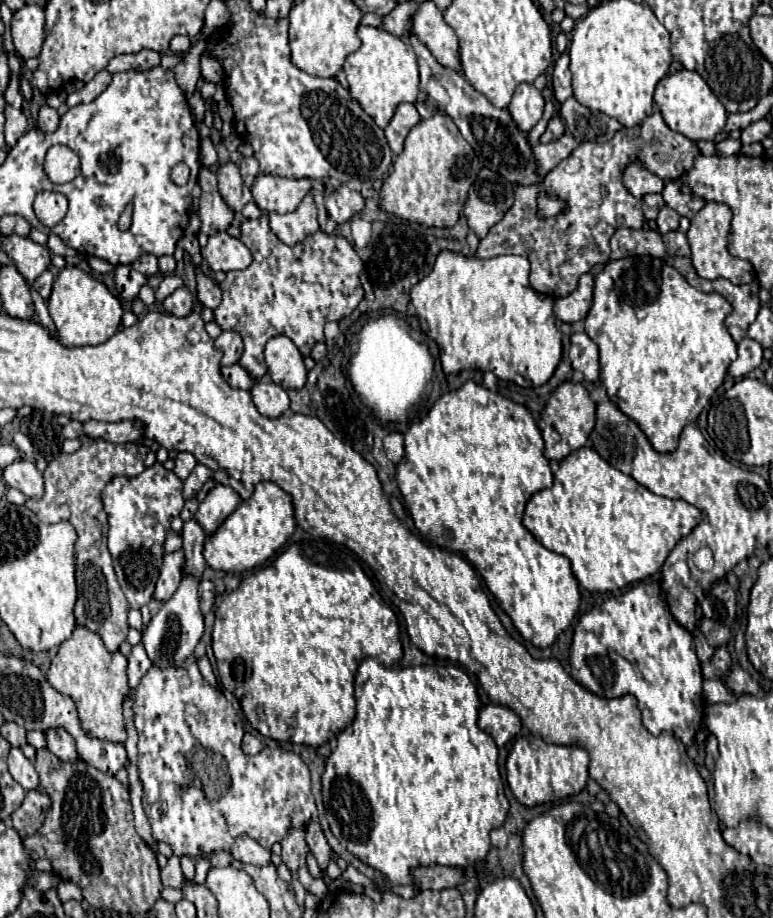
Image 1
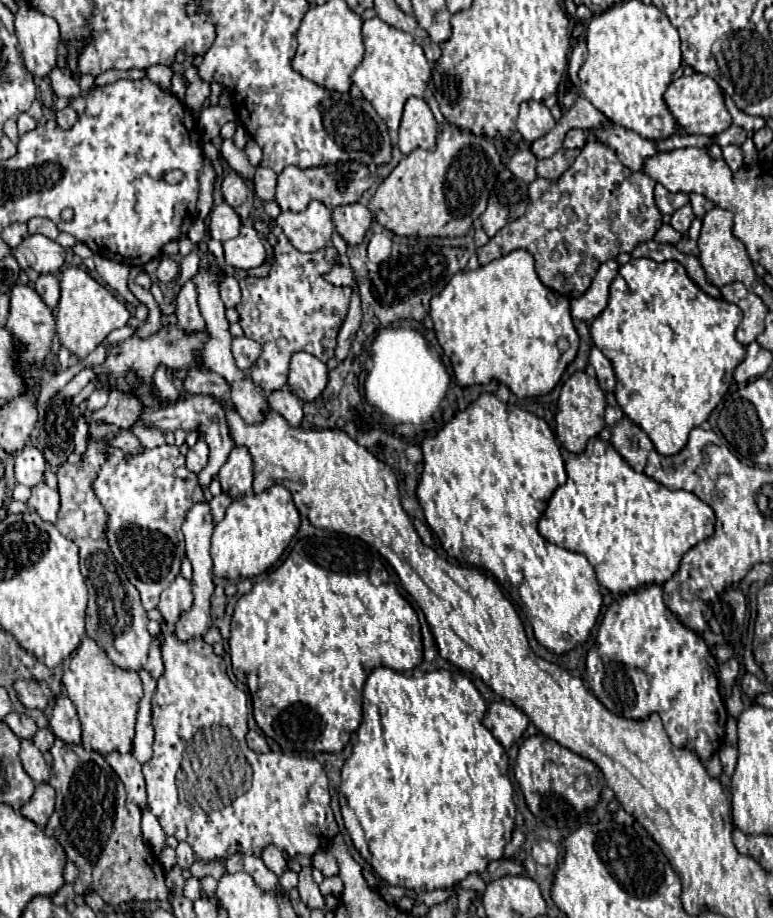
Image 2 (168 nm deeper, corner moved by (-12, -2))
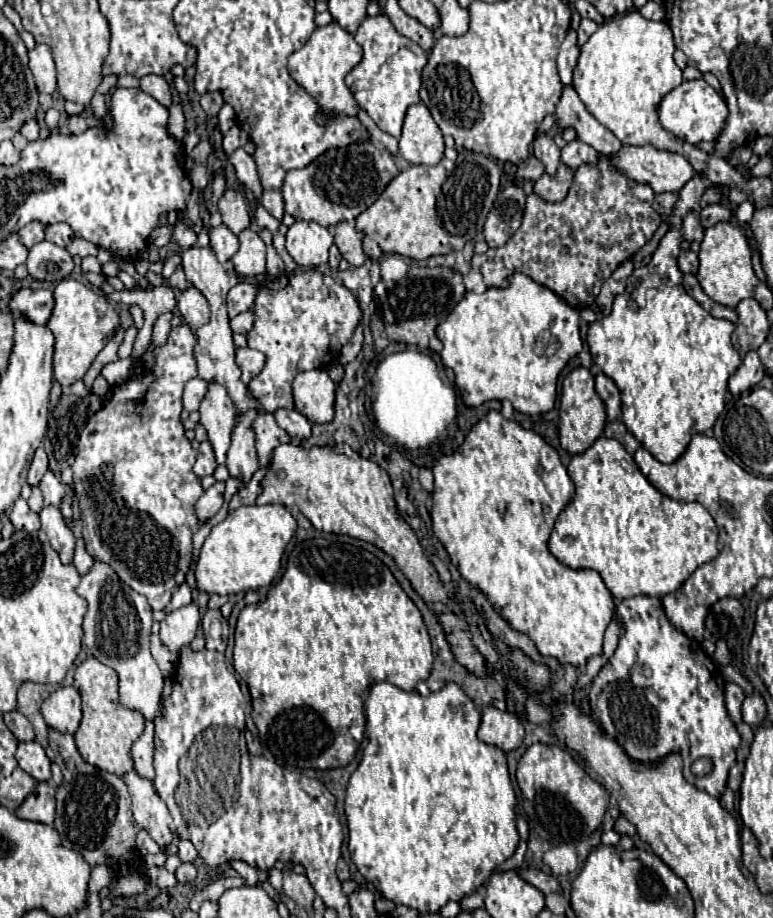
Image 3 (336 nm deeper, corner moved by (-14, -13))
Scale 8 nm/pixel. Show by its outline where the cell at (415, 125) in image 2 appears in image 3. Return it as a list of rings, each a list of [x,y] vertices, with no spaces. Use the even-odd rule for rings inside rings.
[[[422,102],[410,106],[406,112],[398,152],[410,164],[426,166],[436,166],[444,156],[442,132]]]

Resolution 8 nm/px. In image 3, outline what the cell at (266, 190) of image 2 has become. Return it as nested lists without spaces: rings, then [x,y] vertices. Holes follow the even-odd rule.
[[[264,190],[262,192],[262,206],[278,220],[282,220],[284,216],[284,200],[280,190]]]

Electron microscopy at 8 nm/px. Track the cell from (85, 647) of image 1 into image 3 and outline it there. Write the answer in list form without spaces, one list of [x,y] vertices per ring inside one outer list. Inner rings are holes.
[[[88,656],[76,668],[72,686],[82,698],[82,722],[78,732],[74,734],[82,758],[88,764],[108,770],[116,776],[130,772],[134,768],[130,748],[144,730],[144,718],[142,714],[138,714],[138,710],[126,710],[126,706],[118,702],[118,676],[114,674],[114,670],[98,662],[94,656]]]

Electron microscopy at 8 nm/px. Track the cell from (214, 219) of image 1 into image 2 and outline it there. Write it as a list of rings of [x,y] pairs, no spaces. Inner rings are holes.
[[[220,203],[210,213],[210,237],[216,241],[228,241],[238,235],[240,229],[240,217],[228,203]]]

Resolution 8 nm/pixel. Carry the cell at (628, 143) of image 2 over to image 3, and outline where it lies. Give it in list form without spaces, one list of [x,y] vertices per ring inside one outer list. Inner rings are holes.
[[[564,88],[562,98],[556,106],[556,118],[560,128],[572,126],[578,132],[578,140],[590,144],[598,154],[610,158],[610,154],[622,146],[622,142],[584,108],[574,88]]]

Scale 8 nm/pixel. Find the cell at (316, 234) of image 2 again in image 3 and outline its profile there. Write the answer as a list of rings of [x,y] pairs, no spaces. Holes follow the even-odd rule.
[[[296,220],[286,232],[286,250],[300,268],[324,268],[332,244],[330,230],[316,222]]]

